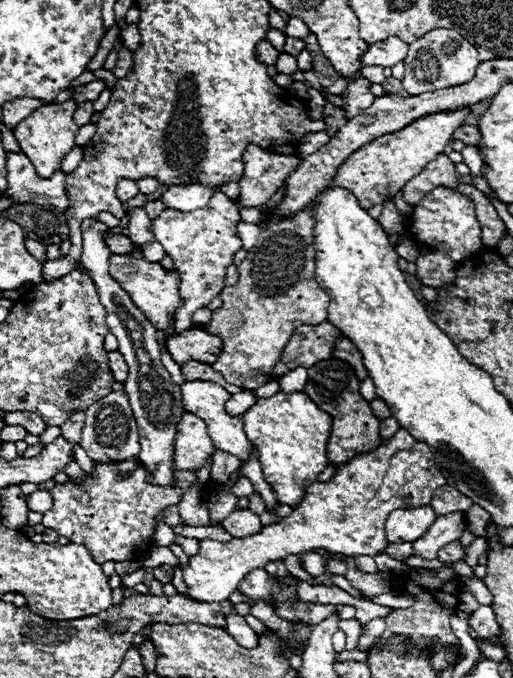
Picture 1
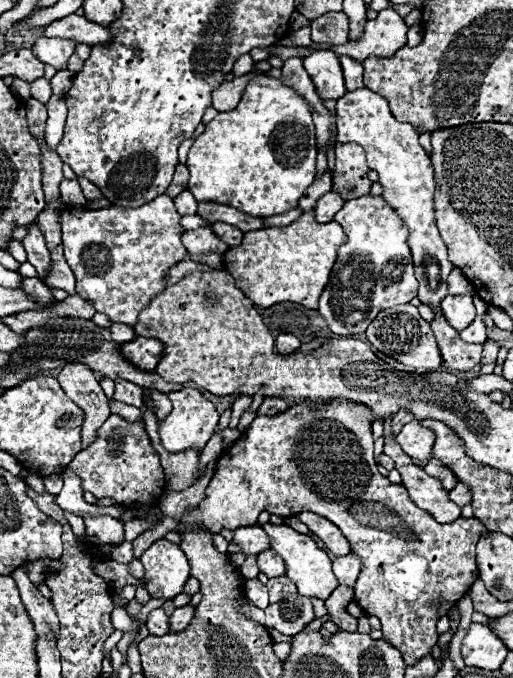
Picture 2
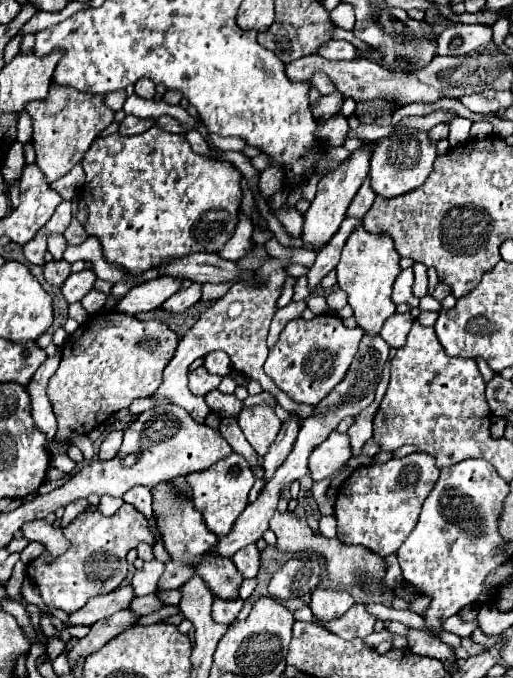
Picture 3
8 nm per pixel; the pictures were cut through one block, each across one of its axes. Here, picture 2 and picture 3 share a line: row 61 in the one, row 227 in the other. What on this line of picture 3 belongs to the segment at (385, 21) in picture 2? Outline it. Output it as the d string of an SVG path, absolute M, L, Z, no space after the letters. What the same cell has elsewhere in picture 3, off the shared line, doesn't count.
M358 226L346 240L342 248L342 258L336 266L336 272L340 274L338 286L348 294L348 304L354 308L354 318L358 326L366 332L380 332L384 320L396 312L390 294L400 270L400 256L394 250L394 242L388 234L372 234L364 226Z

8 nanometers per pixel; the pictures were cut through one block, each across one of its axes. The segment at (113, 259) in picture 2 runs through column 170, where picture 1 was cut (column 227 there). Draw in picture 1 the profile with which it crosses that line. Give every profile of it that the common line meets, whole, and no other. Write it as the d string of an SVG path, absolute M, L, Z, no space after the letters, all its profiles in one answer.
M216 192L204 208L198 208L194 212L180 212L168 208L152 222L154 238L164 246L166 254L172 256L174 266L182 272L180 294L186 306L182 310L176 310L176 332L194 328L194 310L206 306L214 294L220 294L226 268L232 264L232 256L242 248L242 242L236 234L238 220L240 214L230 202L230 198L226 198L222 192Z

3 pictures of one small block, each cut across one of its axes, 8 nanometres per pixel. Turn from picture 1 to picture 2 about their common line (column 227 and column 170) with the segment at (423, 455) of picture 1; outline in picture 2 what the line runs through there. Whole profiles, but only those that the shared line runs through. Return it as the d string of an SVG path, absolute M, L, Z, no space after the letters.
M164 538L154 542L140 556L140 562L146 570L146 590L152 598L158 600L172 600L174 596L178 596L184 590L186 580L190 578L190 564L186 554L178 544L172 544Z

